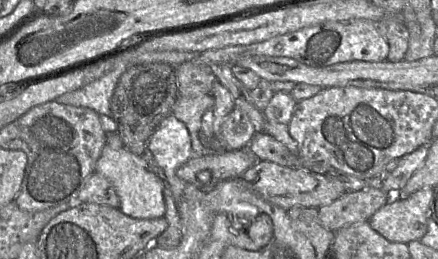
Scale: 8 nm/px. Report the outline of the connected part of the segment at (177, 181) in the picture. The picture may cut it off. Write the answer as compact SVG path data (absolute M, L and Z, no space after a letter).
M170 114L151 135L148 147L156 170L165 175L175 201L179 202L183 198L185 182L176 172L193 157L191 137L186 125Z

